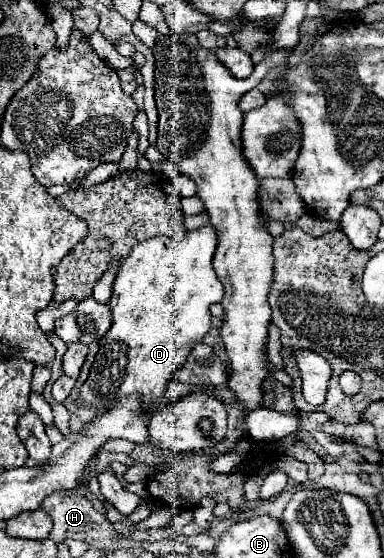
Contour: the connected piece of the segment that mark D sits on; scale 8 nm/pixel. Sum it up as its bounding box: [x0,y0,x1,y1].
[80,223,224,413]

